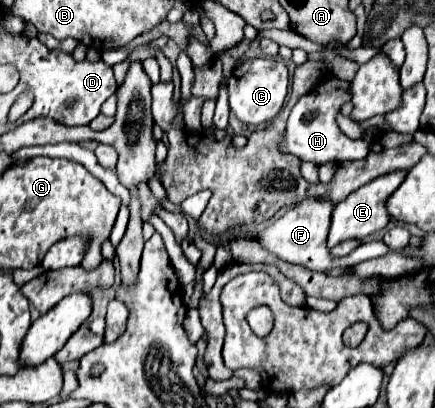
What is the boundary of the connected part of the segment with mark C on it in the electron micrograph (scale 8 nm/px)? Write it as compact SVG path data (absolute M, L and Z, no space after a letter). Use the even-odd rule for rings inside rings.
M257 58L251 64L251 70L237 78L231 76L227 82L229 88L229 108L235 112L235 116L251 126L259 126L263 122L273 120L279 110L283 108L285 96L287 96L287 86L289 86L289 74L287 74L287 66L283 60L279 58Z

